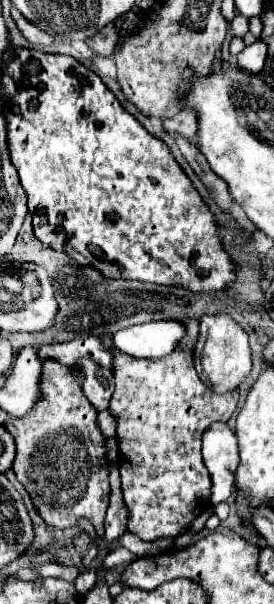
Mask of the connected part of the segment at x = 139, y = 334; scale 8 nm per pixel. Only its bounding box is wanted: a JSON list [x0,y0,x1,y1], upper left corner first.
[114,321,184,357]

